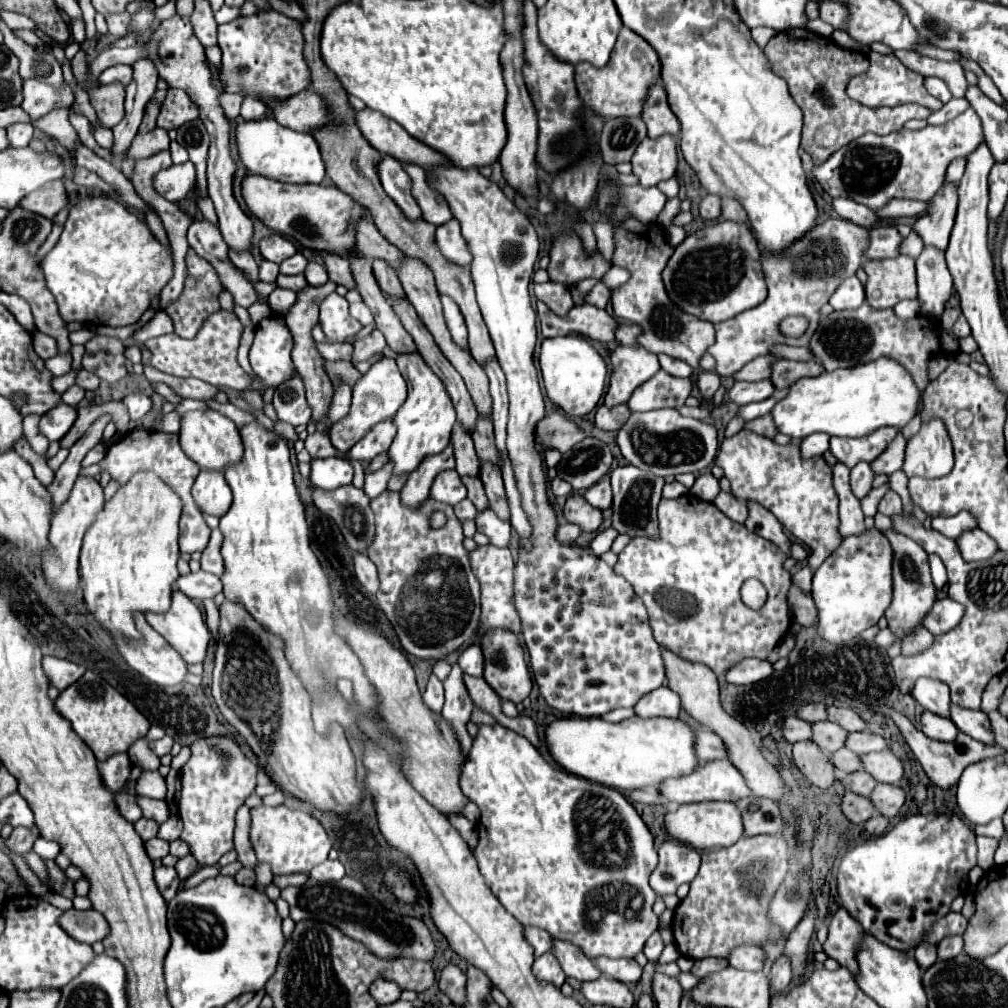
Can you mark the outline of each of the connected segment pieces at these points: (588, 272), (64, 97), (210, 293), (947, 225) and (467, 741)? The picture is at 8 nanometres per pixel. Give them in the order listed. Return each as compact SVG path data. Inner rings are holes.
M575 232L555 234L554 238L553 248L549 252L551 262L547 268L551 282L575 286L585 278L601 280L601 276L611 268L599 250L589 254Z
M23 80L23 104L21 108L31 116L31 120L41 118L51 108L57 108L59 104L71 106L73 104L73 92L67 84L59 92L55 92L49 84L43 84L39 80Z
M193 250L187 252L187 268L189 268L189 276L185 280L185 288L183 288L179 300L165 310L175 324L175 334L179 334L181 338L193 338L195 332L199 332L203 320L209 314L219 310L219 300L217 298L219 298L219 292L223 290L223 284L219 282L219 276L217 276L215 268L211 268L211 264L207 264L207 260L197 256Z
M943 184L939 192L933 196L933 204L927 214L919 216L913 230L919 232L925 246L933 244L939 250L945 250L949 244L949 234L957 214L957 188L955 184Z
M453 664L449 676L445 678L443 684L445 684L445 706L443 706L441 714L457 730L463 756L467 756L469 748L471 748L471 736L467 734L465 724L469 722L475 704L469 698L469 692L467 692L467 688L463 684L463 670L459 668L459 664Z

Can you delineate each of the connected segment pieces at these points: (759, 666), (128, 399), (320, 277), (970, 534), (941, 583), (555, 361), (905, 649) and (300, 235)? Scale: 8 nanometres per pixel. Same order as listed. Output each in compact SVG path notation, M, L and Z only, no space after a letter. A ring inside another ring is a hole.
M747 658L727 672L727 682L731 682L731 684L753 684L753 682L769 678L771 674L773 674L773 664L769 660Z
M129 394L129 396L125 396L125 406L129 408L131 420L139 420L149 412L151 398L145 394Z
M309 262L309 264L307 264L307 268L305 268L305 278L307 278L309 284L315 284L315 286L319 286L319 284L323 284L323 282L329 280L325 268L323 268L321 264L317 264L317 262Z
M973 528L973 530L967 530L967 532L959 534L955 542L957 542L957 546L959 546L961 556L963 556L967 562L987 560L987 558L993 556L995 550L997 550L995 540L991 540L991 538L987 536L987 532L983 532L981 528Z
M930 554L928 556L930 565L931 577L935 586L940 590L945 586L947 582L947 572L942 560L936 554Z
M569 334L559 338L545 338L539 352L539 368L549 400L559 406L567 416L589 414L605 392L607 366L599 352L583 336Z
M920 626L915 629L913 634L910 634L902 641L901 654L903 654L903 656L921 654L921 652L925 652L927 648L933 646L933 640L935 640L933 634L923 626Z
M249 174L241 182L241 196L247 208L271 230L297 240L317 252L349 256L355 248L355 224L367 212L349 194L333 184L283 184L265 176Z

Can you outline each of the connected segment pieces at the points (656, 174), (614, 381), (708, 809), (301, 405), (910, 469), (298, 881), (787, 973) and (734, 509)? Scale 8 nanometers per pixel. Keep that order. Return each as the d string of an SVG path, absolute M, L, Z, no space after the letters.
M663 134L659 138L645 138L635 150L631 164L633 174L639 176L641 186L657 186L661 180L669 180L677 170L677 136Z
M617 346L611 352L611 380L603 404L609 408L627 404L633 390L647 382L659 368L657 356L643 346Z
M699 802L699 804L687 804L679 806L673 812L665 814L665 830L667 834L691 846L693 850L711 850L711 848L727 848L735 844L743 836L743 822L739 818L739 810L733 802Z
M297 372L275 388L273 406L279 420L291 426L301 426L311 420L311 408L307 408L303 378Z
M931 420L927 424L923 424L919 434L915 434L907 442L905 462L903 462L901 470L907 474L907 478L911 478L911 476L941 478L941 476L947 476L951 472L951 468L953 468L953 448L951 448L951 440L947 436L947 430L945 430L943 422L941 420Z
M283 874L283 876L275 876L273 884L283 890L287 886L301 886L305 880L307 880L305 874Z
M781 956L779 960L775 960L775 964L771 966L771 988L775 992L785 992L791 984L793 972L791 972L791 964L785 956Z
M721 492L717 498L715 498L715 502L713 502L725 516L729 516L733 522L745 522L745 518L747 518L747 506L741 502L741 500L737 500L737 498L733 498L731 494L727 494L727 492Z

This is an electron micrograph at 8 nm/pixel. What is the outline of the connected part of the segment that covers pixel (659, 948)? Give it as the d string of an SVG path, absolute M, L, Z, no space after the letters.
M657 930L649 940L647 940L647 944L645 944L645 956L649 958L649 962L657 962L659 960L659 956L661 956L661 952L663 952L663 940L661 940L661 932Z

